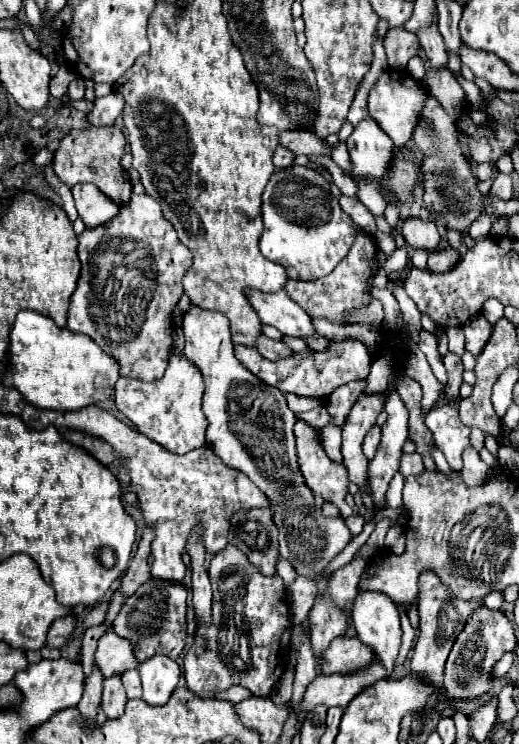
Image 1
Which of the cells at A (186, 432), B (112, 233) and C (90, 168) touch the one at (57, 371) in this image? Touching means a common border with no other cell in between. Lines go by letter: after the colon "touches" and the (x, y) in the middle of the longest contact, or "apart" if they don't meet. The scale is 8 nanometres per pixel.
A: touches (114, 386)
B: touches (97, 345)
C: apart

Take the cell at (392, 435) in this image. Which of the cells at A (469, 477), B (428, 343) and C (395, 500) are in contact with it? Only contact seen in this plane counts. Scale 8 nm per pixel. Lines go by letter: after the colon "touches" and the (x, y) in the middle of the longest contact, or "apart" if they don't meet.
A: apart
B: apart
C: touches (387, 487)

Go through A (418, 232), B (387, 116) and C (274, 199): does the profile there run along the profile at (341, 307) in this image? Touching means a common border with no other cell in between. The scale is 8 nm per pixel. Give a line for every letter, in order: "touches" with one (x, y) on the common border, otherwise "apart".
A: apart
B: apart
C: touches (336, 265)

